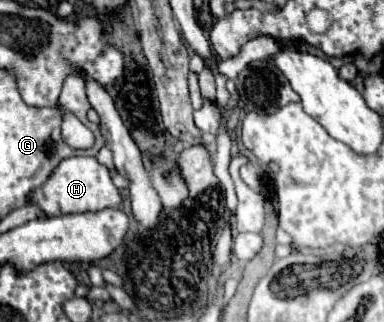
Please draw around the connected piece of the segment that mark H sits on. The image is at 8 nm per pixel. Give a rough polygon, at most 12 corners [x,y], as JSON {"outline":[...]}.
{"outline":[[90,156],[62,160],[30,192],[44,216],[122,204],[108,168]]}

